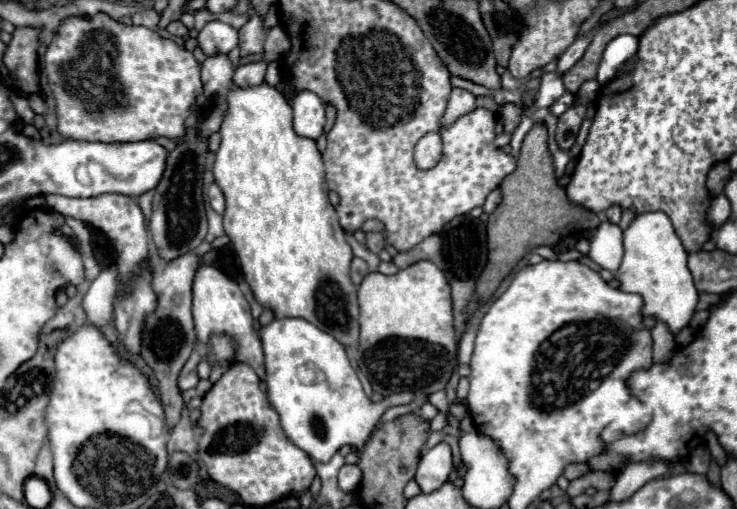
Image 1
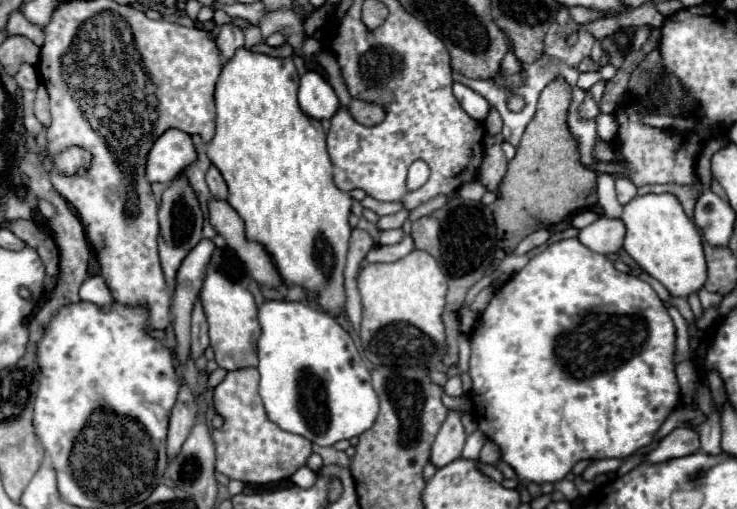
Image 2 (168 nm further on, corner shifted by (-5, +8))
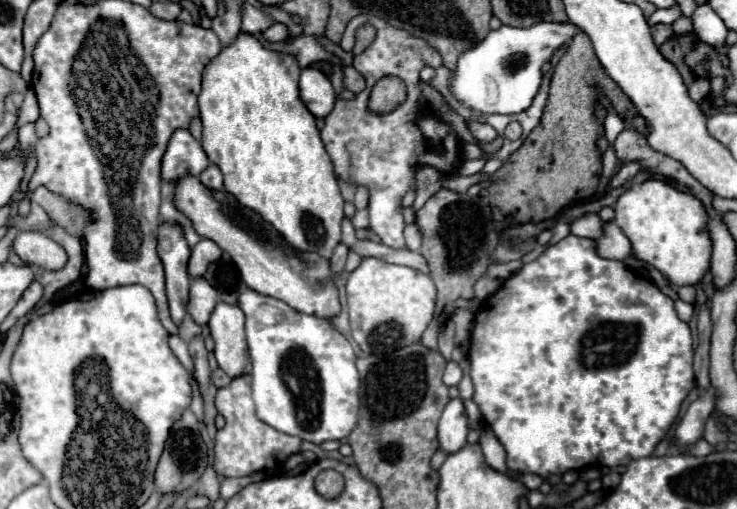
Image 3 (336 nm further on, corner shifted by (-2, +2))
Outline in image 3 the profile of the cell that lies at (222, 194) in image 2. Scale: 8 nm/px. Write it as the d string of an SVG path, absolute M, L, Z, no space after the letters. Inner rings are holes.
M210 164L198 178L200 178L200 182L202 182L204 186L208 186L208 188L212 188L212 190L222 190L222 172L220 172L218 166Z

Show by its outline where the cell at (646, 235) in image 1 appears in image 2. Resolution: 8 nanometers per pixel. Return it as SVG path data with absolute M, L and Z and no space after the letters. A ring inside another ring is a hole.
M645 194L635 196L623 208L621 216L627 234L623 248L639 264L643 272L659 280L671 296L689 298L699 292L707 280L701 234L685 216L679 200L673 194Z

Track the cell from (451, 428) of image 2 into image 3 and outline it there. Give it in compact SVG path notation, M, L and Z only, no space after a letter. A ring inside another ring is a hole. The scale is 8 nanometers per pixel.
M452 398L446 404L438 422L440 448L452 454L466 444L466 436L468 436L468 416L464 410L464 402L462 398Z

